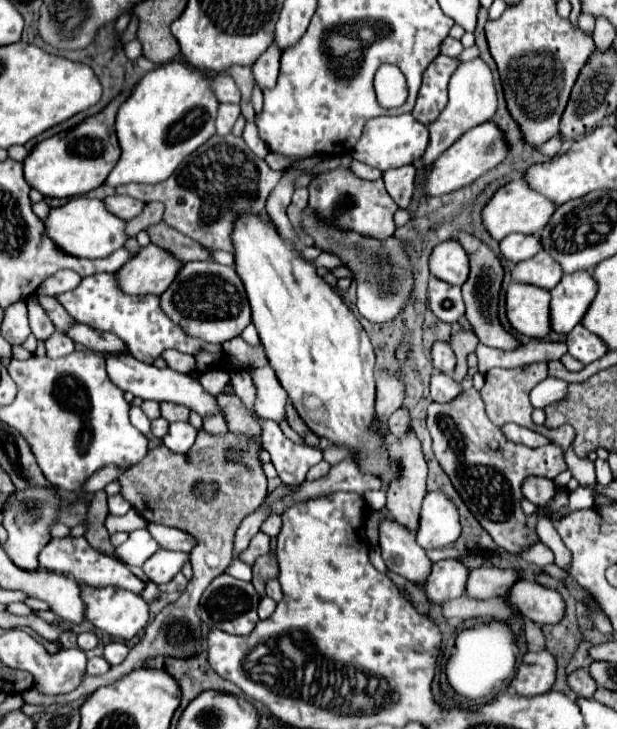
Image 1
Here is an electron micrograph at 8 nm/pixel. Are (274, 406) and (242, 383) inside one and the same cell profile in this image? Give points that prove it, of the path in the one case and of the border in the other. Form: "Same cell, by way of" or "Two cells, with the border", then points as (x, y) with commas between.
Two cells, with the border (249, 372), (253, 388), (256, 388), (255, 405), (253, 406), (256, 416)

